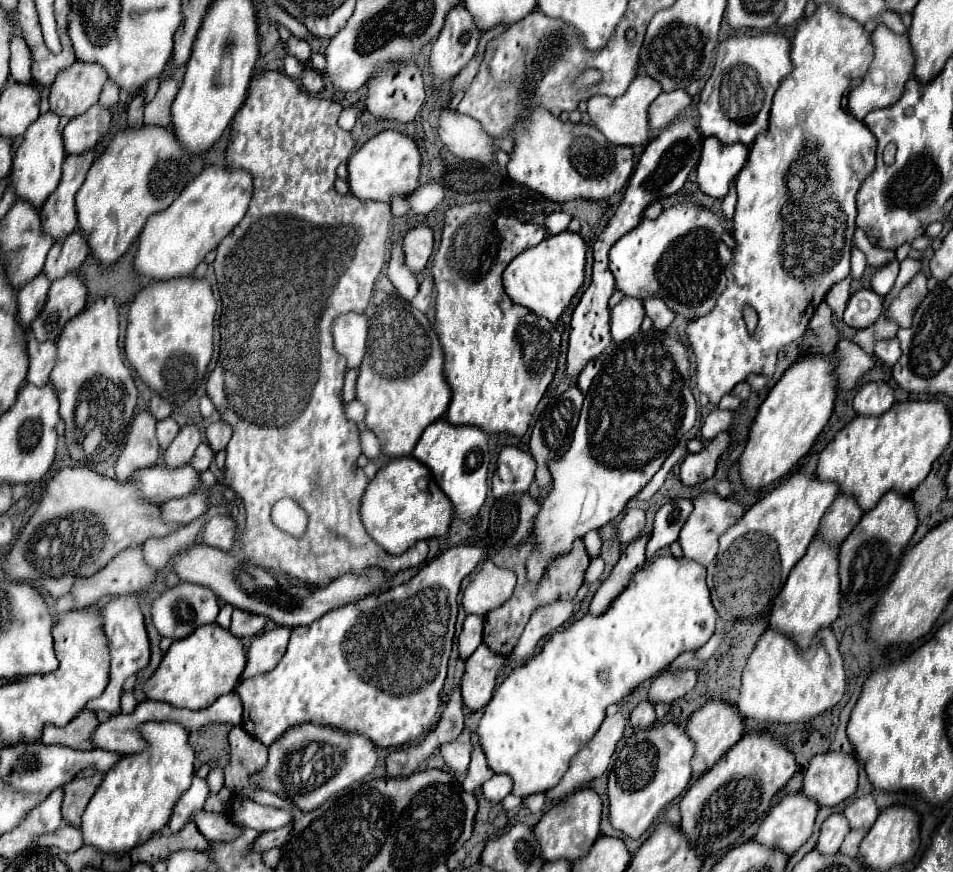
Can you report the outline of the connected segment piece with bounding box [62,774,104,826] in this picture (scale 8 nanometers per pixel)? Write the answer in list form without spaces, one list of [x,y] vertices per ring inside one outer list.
[[[96,774],[96,776],[78,776],[74,778],[70,784],[66,784],[64,790],[64,798],[62,798],[62,818],[70,824],[70,826],[80,826],[80,816],[86,808],[86,804],[90,802],[92,794],[96,792],[96,788],[100,786],[104,774]]]

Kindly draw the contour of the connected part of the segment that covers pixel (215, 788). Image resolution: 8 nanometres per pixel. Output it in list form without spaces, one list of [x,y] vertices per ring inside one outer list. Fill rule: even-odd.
[[[224,766],[211,770],[206,779],[210,788],[209,795],[217,793],[224,786]]]

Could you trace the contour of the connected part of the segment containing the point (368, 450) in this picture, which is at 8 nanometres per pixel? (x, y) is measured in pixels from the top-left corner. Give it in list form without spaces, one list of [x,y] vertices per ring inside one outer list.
[[[366,430],[366,432],[362,432],[360,434],[360,446],[362,446],[362,454],[368,458],[368,460],[378,460],[378,456],[382,454],[382,450],[380,450],[380,442],[378,442],[378,438],[370,432],[370,430]]]

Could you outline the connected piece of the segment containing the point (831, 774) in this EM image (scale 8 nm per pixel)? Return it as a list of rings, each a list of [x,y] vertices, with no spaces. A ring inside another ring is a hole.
[[[824,752],[810,760],[802,792],[820,806],[836,806],[850,798],[858,786],[858,760],[854,754]]]

